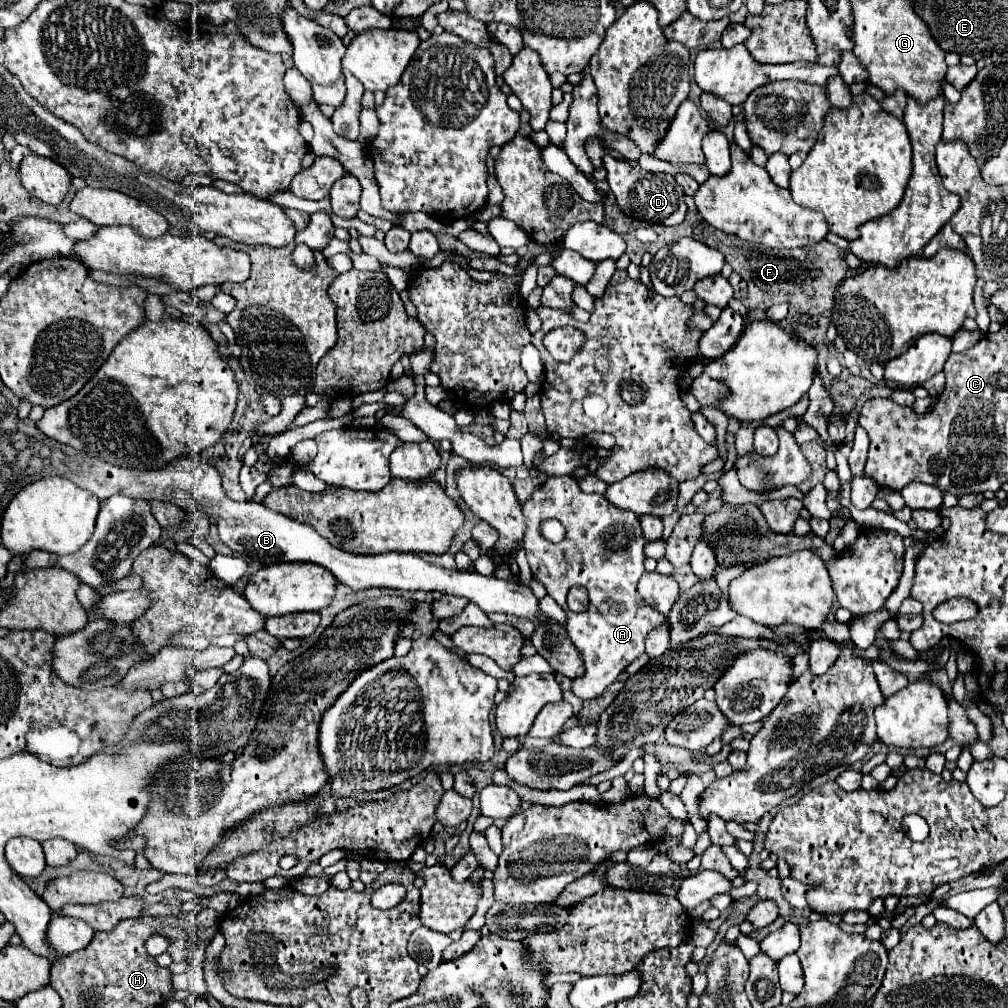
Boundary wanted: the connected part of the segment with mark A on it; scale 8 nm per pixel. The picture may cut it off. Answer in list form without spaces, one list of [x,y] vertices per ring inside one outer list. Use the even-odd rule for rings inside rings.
[[[561,475],[561,477],[549,477],[525,503],[523,503],[523,517],[527,523],[527,531],[525,531],[525,551],[527,551],[527,559],[533,571],[533,577],[537,581],[541,581],[547,589],[547,593],[559,603],[559,607],[567,613],[567,633],[569,639],[573,641],[573,645],[579,649],[581,659],[585,663],[585,673],[581,677],[575,677],[571,681],[571,691],[581,697],[581,699],[593,699],[599,697],[599,693],[603,693],[617,677],[621,671],[625,671],[625,667],[629,663],[633,663],[639,655],[645,653],[645,639],[647,635],[665,621],[665,615],[659,613],[657,609],[653,609],[651,605],[647,605],[647,601],[643,601],[643,597],[639,597],[637,593],[637,583],[641,579],[641,575],[645,573],[643,561],[645,561],[645,537],[641,533],[641,525],[639,525],[639,517],[631,511],[625,509],[615,509],[615,505],[611,505],[603,495],[587,495],[579,489],[577,481],[571,475]],[[543,519],[559,519],[563,523],[563,527],[567,529],[567,535],[561,543],[553,545],[549,541],[545,541],[539,533],[539,521]],[[573,585],[581,585],[587,589],[589,595],[589,607],[583,613],[573,613],[567,603],[567,591]]]

